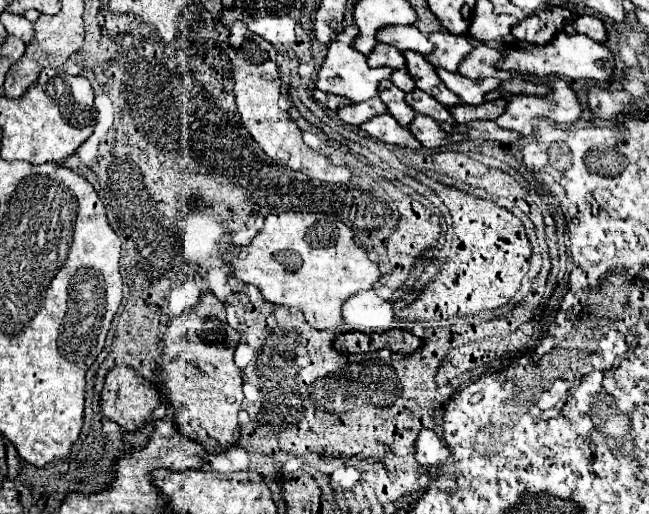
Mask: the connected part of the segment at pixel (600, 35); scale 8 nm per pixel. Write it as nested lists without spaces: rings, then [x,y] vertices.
[[[580,16],[580,18],[576,18],[572,22],[572,28],[574,28],[574,32],[586,34],[592,40],[598,40],[598,42],[604,42],[606,40],[606,26],[596,16]]]

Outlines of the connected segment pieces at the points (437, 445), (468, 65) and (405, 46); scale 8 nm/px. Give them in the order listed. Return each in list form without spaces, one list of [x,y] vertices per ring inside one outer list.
[[[424,428],[416,440],[416,460],[424,466],[424,468],[434,468],[438,464],[446,464],[446,460],[450,458],[450,450],[440,442],[440,438]]]
[[[476,44],[474,52],[470,52],[464,58],[464,62],[460,64],[460,74],[470,80],[484,80],[488,76],[494,76],[500,80],[510,80],[512,72],[496,68],[496,64],[502,58],[504,58],[502,48],[492,48],[488,44]]]
[[[386,26],[376,34],[378,42],[390,44],[398,50],[414,50],[418,54],[430,54],[432,42],[420,34],[416,26]]]

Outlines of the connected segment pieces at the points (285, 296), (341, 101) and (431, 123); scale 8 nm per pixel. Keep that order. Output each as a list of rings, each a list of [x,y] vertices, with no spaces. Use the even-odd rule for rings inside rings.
[[[282,212],[270,214],[264,220],[264,230],[248,244],[236,246],[230,252],[232,272],[238,280],[246,284],[256,284],[264,298],[272,304],[282,304],[288,308],[300,308],[308,320],[318,330],[340,328],[344,318],[340,316],[340,306],[348,296],[356,292],[370,290],[380,280],[380,266],[376,260],[370,260],[368,250],[356,244],[354,230],[340,222],[336,216],[322,214],[322,212]]]
[[[314,90],[314,98],[316,98],[320,104],[324,104],[326,108],[330,108],[330,110],[338,110],[338,108],[342,108],[342,106],[352,104],[348,98],[332,96],[332,94],[324,94],[324,92],[320,92],[320,90]]]
[[[418,114],[414,118],[414,122],[410,124],[410,132],[416,136],[416,140],[422,142],[424,148],[440,148],[440,146],[446,146],[446,132],[430,116]]]

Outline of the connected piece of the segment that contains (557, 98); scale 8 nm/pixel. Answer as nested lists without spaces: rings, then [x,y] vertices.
[[[556,80],[550,88],[552,94],[544,98],[512,96],[506,112],[496,120],[496,124],[530,136],[536,118],[550,118],[560,122],[560,126],[578,122],[582,116],[582,104],[578,94],[570,88],[570,84],[564,80]]]

